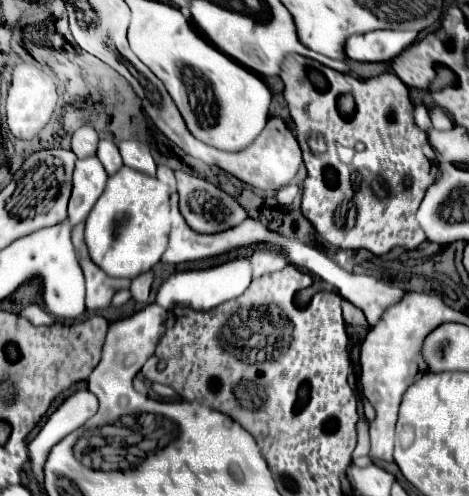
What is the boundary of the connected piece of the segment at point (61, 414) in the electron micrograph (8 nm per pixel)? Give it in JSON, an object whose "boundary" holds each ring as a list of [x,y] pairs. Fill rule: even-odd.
{"boundary":[[[78,390],[48,418],[48,422],[42,426],[38,436],[28,446],[32,470],[40,480],[48,450],[64,436],[78,430],[88,418],[96,414],[96,410],[98,410],[98,398],[88,390]]]}

